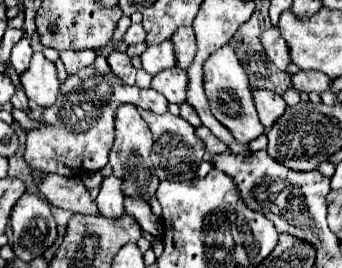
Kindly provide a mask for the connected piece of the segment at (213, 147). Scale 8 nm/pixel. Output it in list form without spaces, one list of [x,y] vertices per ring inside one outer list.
[[[199,126],[199,128],[195,130],[195,134],[205,142],[209,154],[223,154],[223,152],[227,152],[227,146],[225,146],[219,138],[215,138],[205,126]]]

